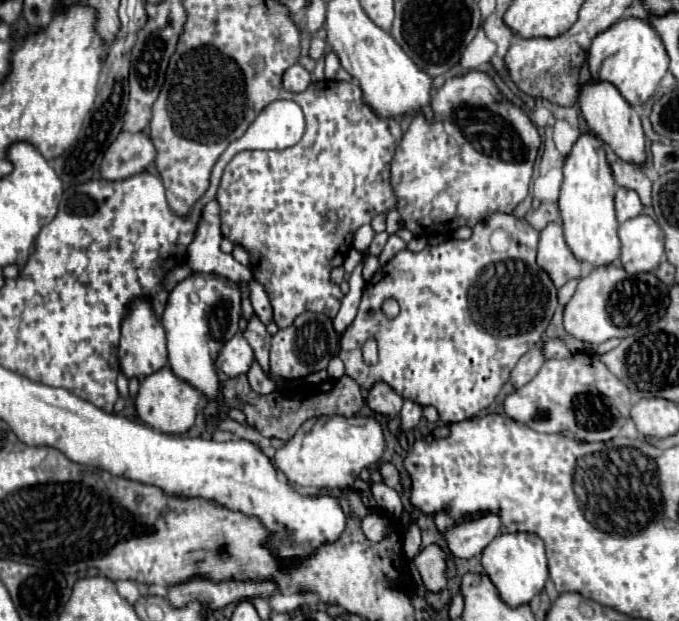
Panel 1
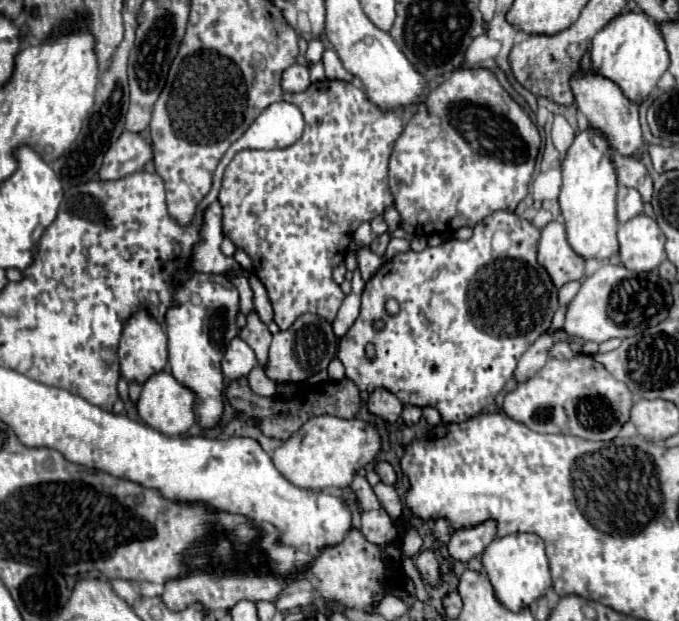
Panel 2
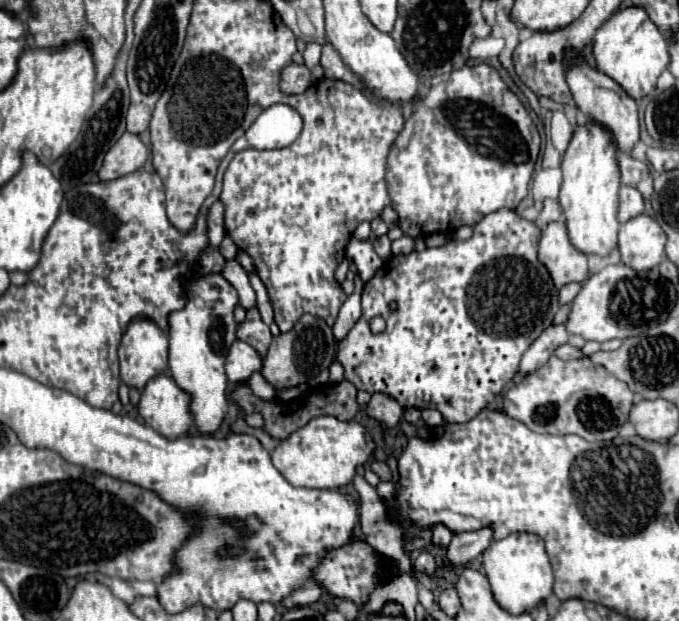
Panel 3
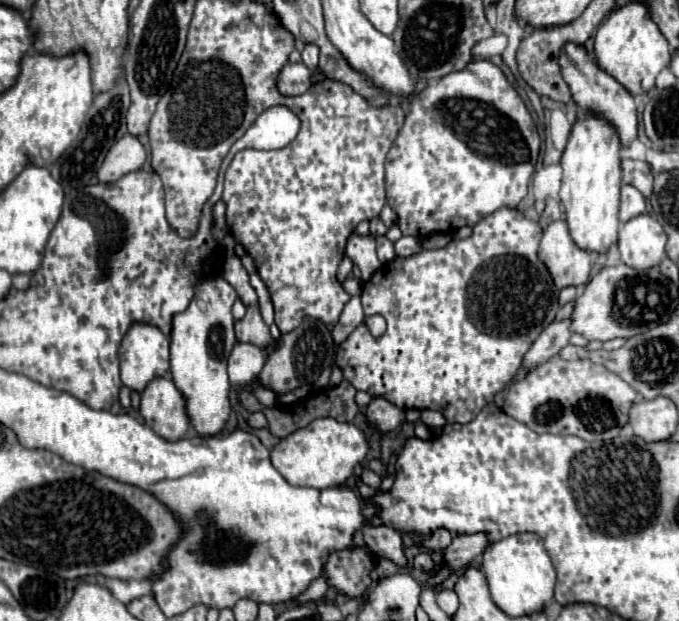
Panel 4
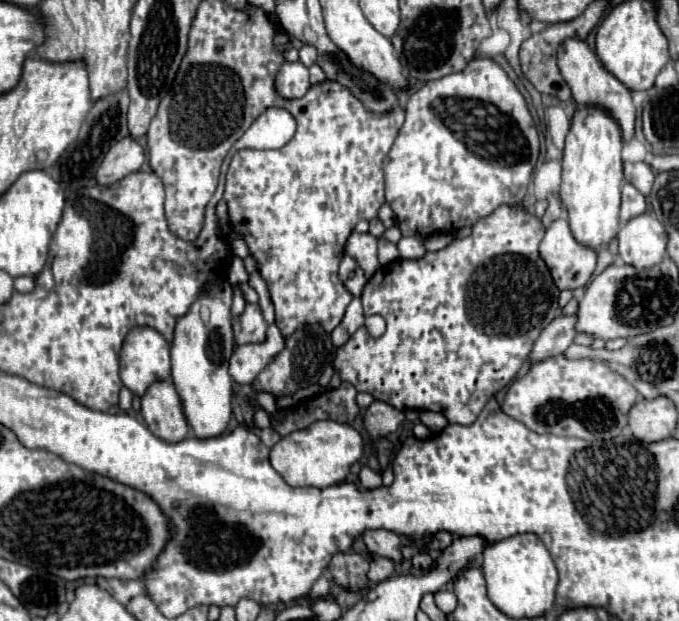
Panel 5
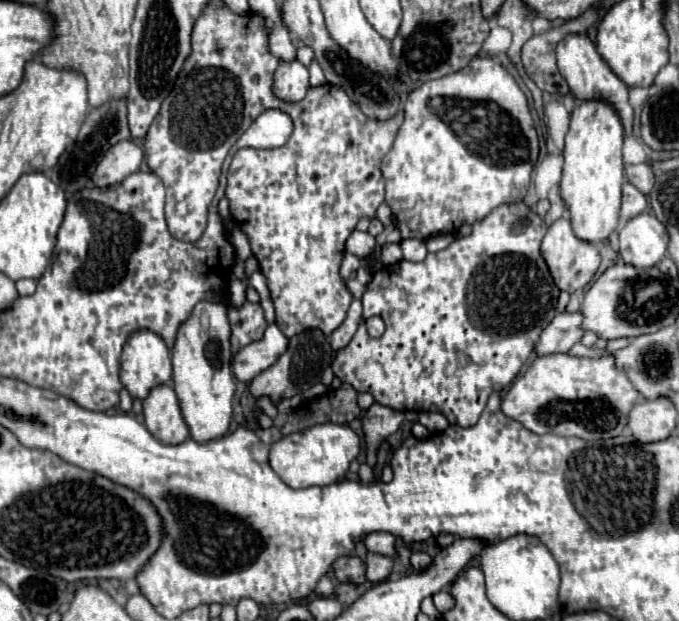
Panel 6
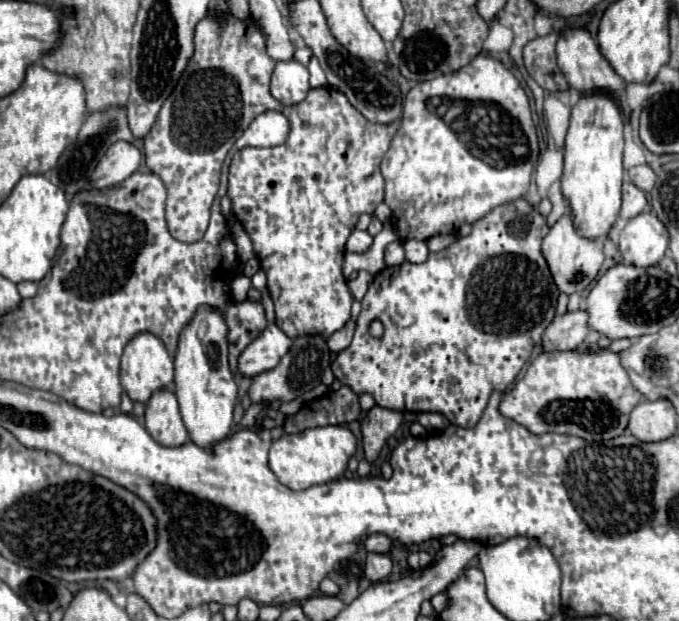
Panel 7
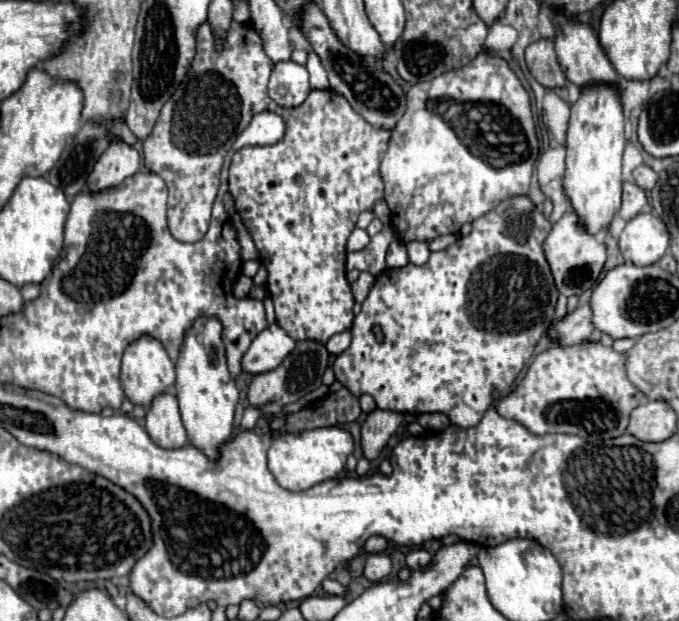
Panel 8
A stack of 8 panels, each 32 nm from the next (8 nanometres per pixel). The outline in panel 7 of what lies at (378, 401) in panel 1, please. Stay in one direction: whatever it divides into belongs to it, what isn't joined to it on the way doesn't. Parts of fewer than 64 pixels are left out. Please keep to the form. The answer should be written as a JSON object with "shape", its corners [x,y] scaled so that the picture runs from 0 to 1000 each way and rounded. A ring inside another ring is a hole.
{"shape":[[[551,654],[533,680],[533,718],[539,741],[554,741],[577,696],[592,683],[592,667]]]}

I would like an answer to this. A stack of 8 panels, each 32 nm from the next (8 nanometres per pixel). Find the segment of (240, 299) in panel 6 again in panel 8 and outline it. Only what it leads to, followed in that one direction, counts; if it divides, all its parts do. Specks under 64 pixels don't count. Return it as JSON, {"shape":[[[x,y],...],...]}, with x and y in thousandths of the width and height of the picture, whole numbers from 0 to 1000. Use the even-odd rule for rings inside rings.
{"shape":[[[353,443],[351,451],[348,451],[348,457],[345,457],[345,475],[349,480],[359,480],[365,477],[373,459],[370,448],[362,446],[361,443]]]}

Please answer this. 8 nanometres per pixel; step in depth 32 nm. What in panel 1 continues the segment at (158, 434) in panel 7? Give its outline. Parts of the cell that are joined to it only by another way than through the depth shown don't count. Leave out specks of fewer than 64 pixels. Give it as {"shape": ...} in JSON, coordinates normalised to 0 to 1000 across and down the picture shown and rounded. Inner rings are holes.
{"shape":[[[239,593],[206,615],[206,631],[200,638],[200,663],[209,680],[242,699],[274,699],[286,686],[292,647],[295,631],[289,625],[259,609],[250,593]]]}

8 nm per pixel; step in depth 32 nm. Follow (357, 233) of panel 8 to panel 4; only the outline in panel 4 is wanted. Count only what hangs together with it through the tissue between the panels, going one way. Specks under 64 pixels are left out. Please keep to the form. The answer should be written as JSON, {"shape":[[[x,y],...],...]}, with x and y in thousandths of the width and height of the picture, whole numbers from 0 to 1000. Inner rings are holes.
{"shape":[[[521,374],[513,383],[510,409],[533,435],[536,454],[548,448],[548,441],[554,438],[554,432],[560,432],[560,419],[554,412],[554,383],[551,380],[530,380],[530,377]]]}

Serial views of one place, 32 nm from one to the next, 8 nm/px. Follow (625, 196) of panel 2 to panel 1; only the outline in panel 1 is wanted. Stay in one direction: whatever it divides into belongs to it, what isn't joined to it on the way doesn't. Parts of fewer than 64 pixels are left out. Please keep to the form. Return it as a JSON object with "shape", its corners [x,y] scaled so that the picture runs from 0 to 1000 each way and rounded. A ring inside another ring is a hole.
{"shape":[[[910,303],[907,306],[907,351],[910,351],[910,357],[916,361],[916,357],[922,357],[940,345],[946,345],[943,316],[934,306]]]}

